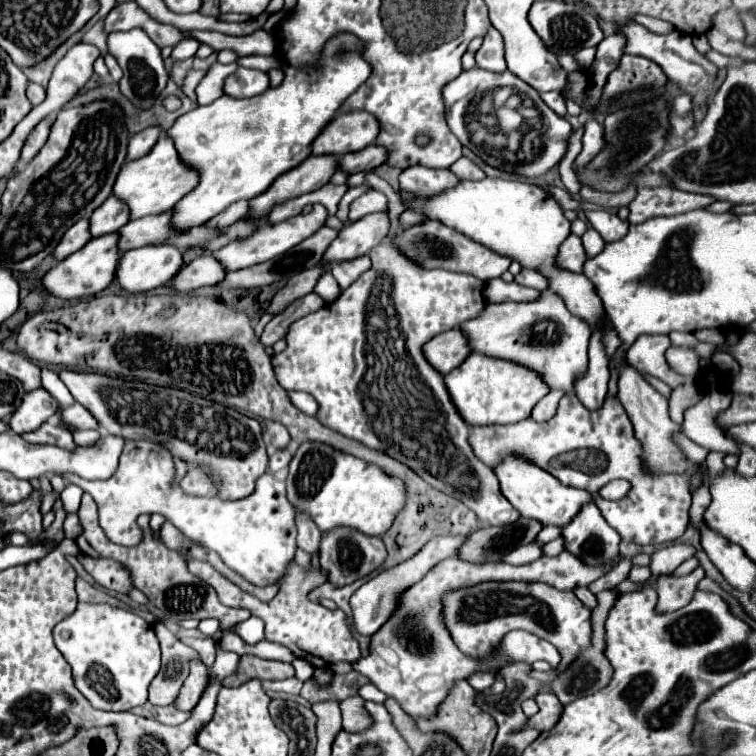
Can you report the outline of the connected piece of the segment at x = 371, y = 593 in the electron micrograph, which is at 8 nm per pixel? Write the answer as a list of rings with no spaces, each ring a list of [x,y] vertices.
[[[434,537],[428,545],[424,545],[412,559],[382,571],[380,575],[376,575],[374,579],[370,579],[368,583],[364,583],[352,597],[350,597],[350,607],[352,607],[352,625],[360,635],[374,635],[380,625],[392,615],[392,611],[396,609],[396,597],[408,589],[410,585],[414,585],[416,581],[420,581],[424,577],[424,573],[434,567],[438,561],[446,559],[446,557],[454,557],[458,553],[458,547],[462,545],[466,537]]]

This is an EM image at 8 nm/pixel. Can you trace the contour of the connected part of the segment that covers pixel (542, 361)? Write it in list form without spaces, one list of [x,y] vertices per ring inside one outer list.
[[[544,291],[538,301],[530,301],[530,303],[488,303],[484,311],[480,311],[480,315],[468,319],[466,323],[460,323],[456,329],[462,329],[462,335],[466,335],[468,347],[472,351],[496,359],[514,361],[518,365],[526,365],[530,371],[536,371],[536,375],[548,385],[550,391],[558,389],[564,393],[572,393],[574,379],[578,379],[578,375],[584,375],[588,367],[586,349],[590,341],[590,327],[582,319],[574,317],[566,309],[562,299],[550,291]]]

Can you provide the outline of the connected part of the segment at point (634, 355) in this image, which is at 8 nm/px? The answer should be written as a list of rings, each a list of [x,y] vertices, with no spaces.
[[[640,335],[634,341],[634,347],[626,351],[626,357],[632,367],[636,367],[642,373],[654,375],[672,389],[686,383],[688,379],[674,373],[666,361],[664,361],[664,351],[670,347],[668,335]]]

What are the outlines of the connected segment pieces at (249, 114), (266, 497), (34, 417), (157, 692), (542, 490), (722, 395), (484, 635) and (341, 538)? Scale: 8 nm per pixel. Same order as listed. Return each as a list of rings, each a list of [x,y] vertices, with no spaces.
[[[338,35],[326,43],[318,69],[286,67],[284,81],[276,89],[248,99],[222,95],[212,105],[198,105],[180,115],[166,137],[174,141],[182,163],[198,173],[198,185],[172,207],[174,227],[178,231],[200,227],[230,203],[260,195],[278,175],[300,165],[310,155],[310,143],[336,115],[344,99],[368,79],[370,67],[360,51],[362,43],[354,35]]]
[[[126,441],[120,455],[120,467],[110,479],[86,481],[78,475],[64,477],[94,497],[100,513],[100,525],[104,533],[118,545],[138,545],[142,540],[142,531],[136,517],[159,513],[186,537],[216,551],[230,569],[234,569],[252,585],[280,585],[280,579],[286,575],[290,561],[294,559],[294,507],[286,499],[286,485],[276,481],[270,473],[264,473],[256,481],[252,495],[238,501],[186,495],[180,487],[170,485],[174,479],[174,459],[166,447],[150,441]]]
[[[46,389],[30,391],[26,393],[22,407],[18,407],[18,411],[14,411],[14,415],[8,419],[8,427],[16,435],[36,431],[44,421],[48,421],[56,413],[56,407],[58,401]]]
[[[156,623],[154,629],[162,647],[162,669],[150,683],[148,701],[154,705],[172,705],[188,675],[190,661],[200,661],[200,655],[176,639],[162,623]]]
[[[518,457],[504,459],[504,463],[500,463],[494,469],[494,473],[496,473],[498,481],[500,481],[502,495],[512,503],[512,507],[522,517],[536,519],[542,525],[564,527],[566,523],[570,523],[570,519],[574,519],[574,515],[578,515],[578,511],[582,509],[582,503],[594,501],[594,495],[590,495],[588,491],[566,487],[558,479],[554,479],[552,475],[542,471],[540,467],[534,467],[532,463],[528,463],[524,459],[518,459]]]
[[[708,391],[696,405],[684,411],[684,425],[682,431],[688,439],[698,443],[708,451],[720,451],[730,455],[740,455],[740,447],[724,437],[722,429],[716,427],[712,421],[716,413],[726,409],[732,401],[730,391]]]
[[[480,583],[452,591],[444,595],[444,619],[454,643],[460,647],[460,651],[472,657],[490,655],[490,651],[500,643],[500,637],[512,629],[540,635],[540,639],[546,639],[558,647],[558,653],[562,655],[556,667],[558,673],[570,667],[574,657],[578,657],[590,645],[592,637],[590,611],[582,605],[582,601],[572,591],[558,591],[546,583]]]
[[[338,527],[330,533],[322,535],[322,545],[320,545],[320,565],[328,573],[328,581],[336,587],[354,583],[356,579],[366,577],[372,573],[376,567],[380,567],[386,559],[386,549],[380,537],[370,537],[362,535],[356,529],[350,527]]]

